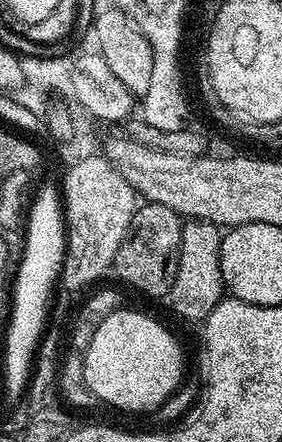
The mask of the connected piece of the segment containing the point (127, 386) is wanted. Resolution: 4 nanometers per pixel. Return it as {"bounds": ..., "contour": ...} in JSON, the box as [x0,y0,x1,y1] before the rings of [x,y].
{"bounds":[83,308,184,410],"contour":[[[117,308],[102,320],[102,324],[98,324],[90,344],[83,351],[86,384],[104,406],[117,406],[120,410],[152,410],[175,392],[184,374],[184,354],[175,336],[158,319],[140,310],[124,309]]]}

